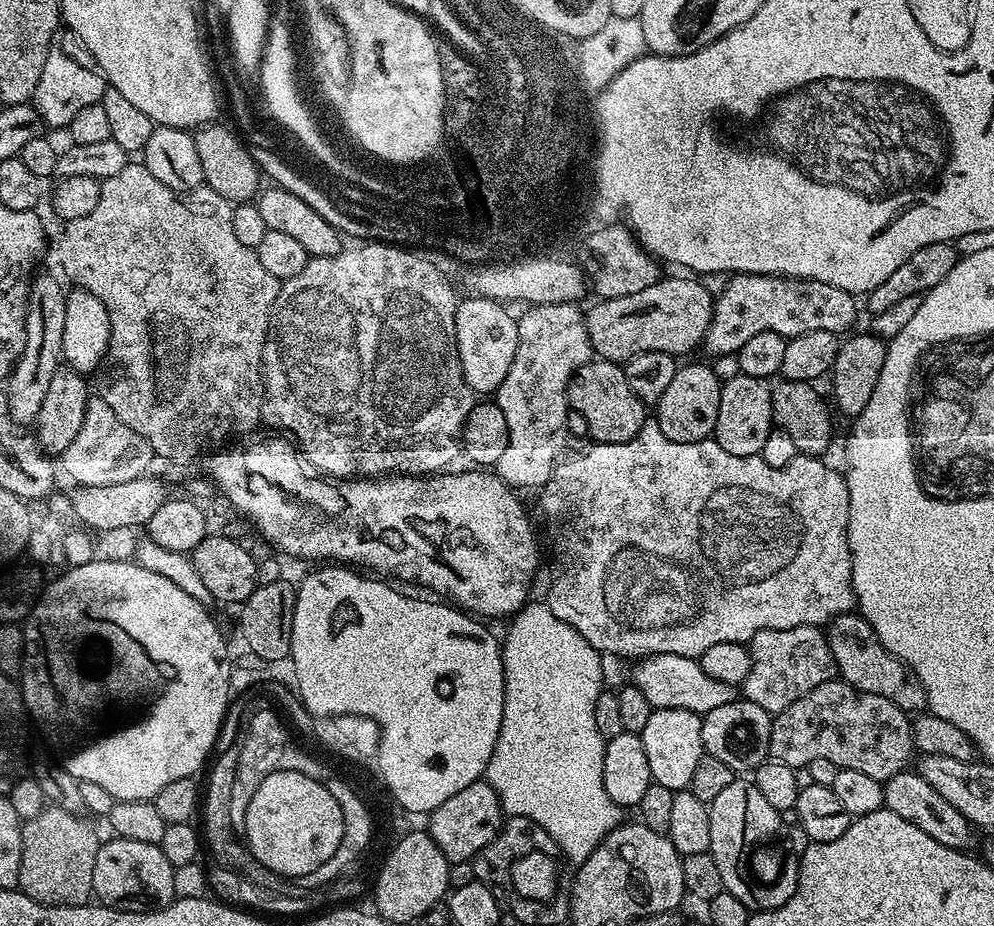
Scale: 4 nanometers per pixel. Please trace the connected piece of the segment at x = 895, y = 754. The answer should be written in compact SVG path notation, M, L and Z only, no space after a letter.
M839 678L828 680L822 686L814 686L810 694L798 698L786 710L775 713L772 717L768 759L777 760L797 770L807 769L814 758L826 758L826 762L834 762L836 769L859 770L870 778L886 781L894 778L894 774L905 771L913 756L912 723L909 713L903 712L890 698L882 698L878 694L859 692L854 686L845 684Z

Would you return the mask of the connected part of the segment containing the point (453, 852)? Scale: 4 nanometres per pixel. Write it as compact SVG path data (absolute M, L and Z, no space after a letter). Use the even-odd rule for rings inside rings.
M481 778L466 786L466 790L458 790L454 798L446 798L442 806L427 813L426 831L430 838L434 838L438 850L442 850L449 865L467 864L482 849L490 846L490 842L494 842L505 819L506 813L500 804L498 794L488 785L487 779Z

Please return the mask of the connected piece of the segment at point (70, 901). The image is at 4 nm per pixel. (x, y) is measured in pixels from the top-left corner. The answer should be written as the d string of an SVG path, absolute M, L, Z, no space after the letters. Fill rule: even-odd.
M49 803L34 818L23 821L20 833L22 834L22 866L20 867L20 883L19 891L24 892L36 904L49 904L55 908L73 908L74 906L82 906L89 903L93 899L92 883L94 882L94 858L98 858L98 850L100 849L101 837L96 837L96 832L90 825L84 821L83 815L71 812L65 808L59 808L54 803Z

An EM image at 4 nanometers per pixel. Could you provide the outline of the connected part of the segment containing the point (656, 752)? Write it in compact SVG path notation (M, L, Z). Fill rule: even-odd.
M681 708L655 709L639 737L646 750L646 762L650 762L653 781L673 790L687 789L694 778L694 766L698 766L706 754L702 742L701 713Z

